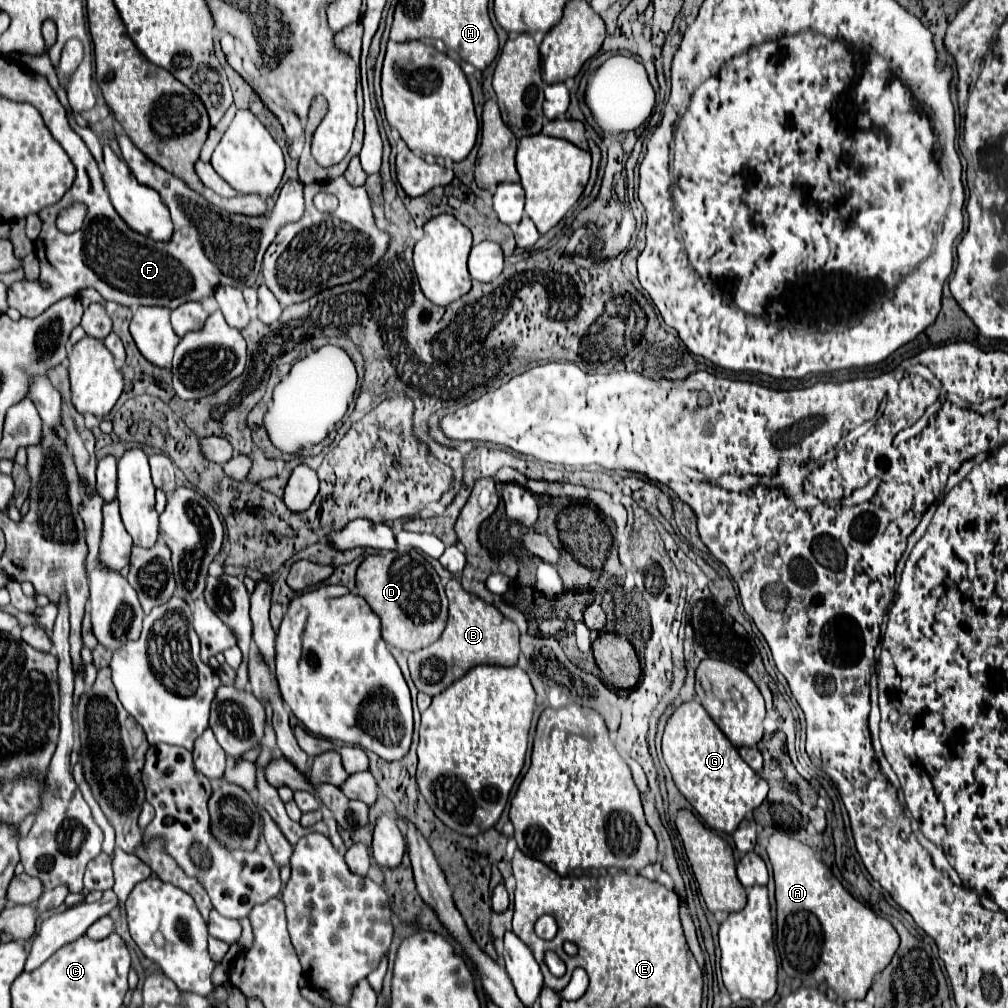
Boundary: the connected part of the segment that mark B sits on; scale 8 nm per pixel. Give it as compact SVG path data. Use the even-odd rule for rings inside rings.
M449 580L445 586L449 598L449 622L445 632L431 646L409 654L411 678L419 692L435 696L459 680L467 670L479 664L515 666L519 656L519 628L505 618L495 606L465 592L459 580Z

